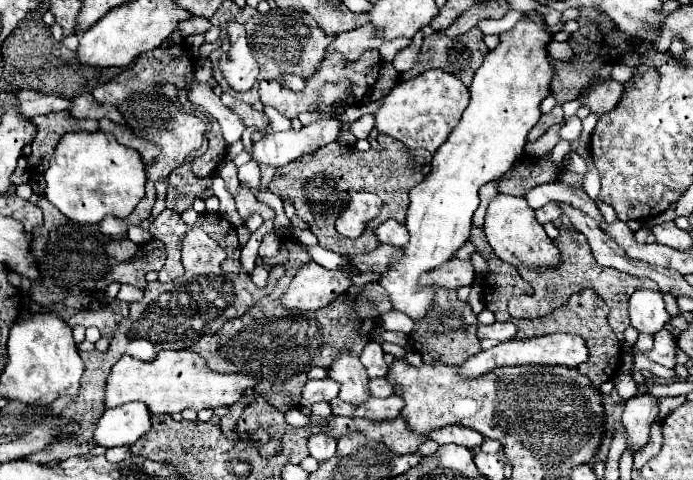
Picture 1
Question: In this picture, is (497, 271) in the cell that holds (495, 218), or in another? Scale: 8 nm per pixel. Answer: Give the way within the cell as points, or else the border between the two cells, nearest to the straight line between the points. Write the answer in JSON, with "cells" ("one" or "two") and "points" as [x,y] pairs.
{"cells":"two","points":[[483,227],[486,239],[493,252],[504,263],[509,263],[518,268]]}

